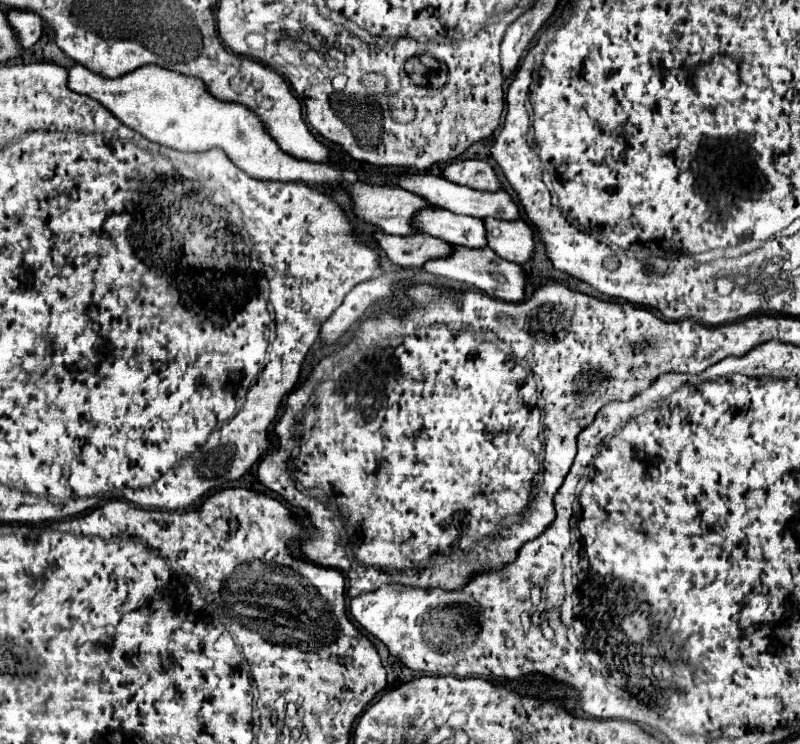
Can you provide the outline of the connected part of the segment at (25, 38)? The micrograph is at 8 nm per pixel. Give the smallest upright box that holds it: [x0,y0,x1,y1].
[6,9,44,49]

